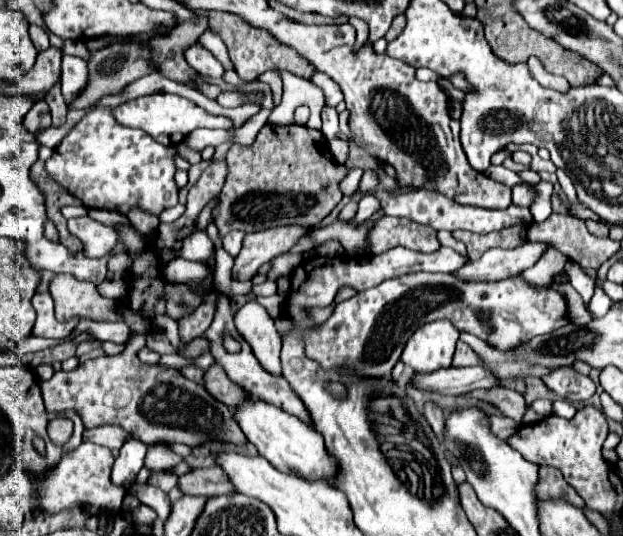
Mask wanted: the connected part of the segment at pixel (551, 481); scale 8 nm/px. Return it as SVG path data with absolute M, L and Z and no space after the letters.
M539 466L539 480L535 484L535 494L539 498L565 498L567 502L571 502L577 508L585 508L585 502L581 500L581 496L575 492L575 488L571 488L563 474L551 466Z

